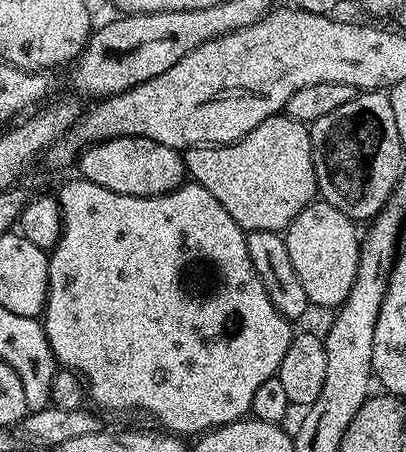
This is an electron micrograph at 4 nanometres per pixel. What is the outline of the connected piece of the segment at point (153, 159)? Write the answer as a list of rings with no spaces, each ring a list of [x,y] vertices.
[[[112,138],[95,142],[79,155],[80,177],[88,182],[111,188],[127,196],[159,196],[179,188],[186,181],[185,160],[182,151],[167,148],[167,144],[155,144],[146,138]]]

